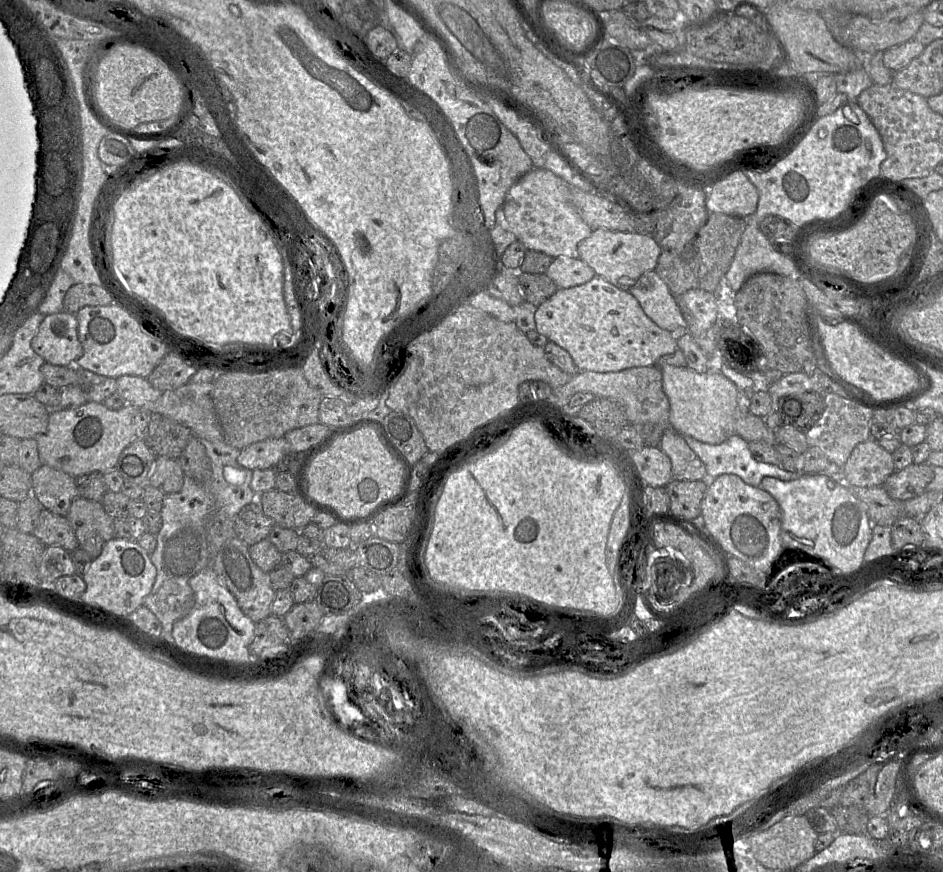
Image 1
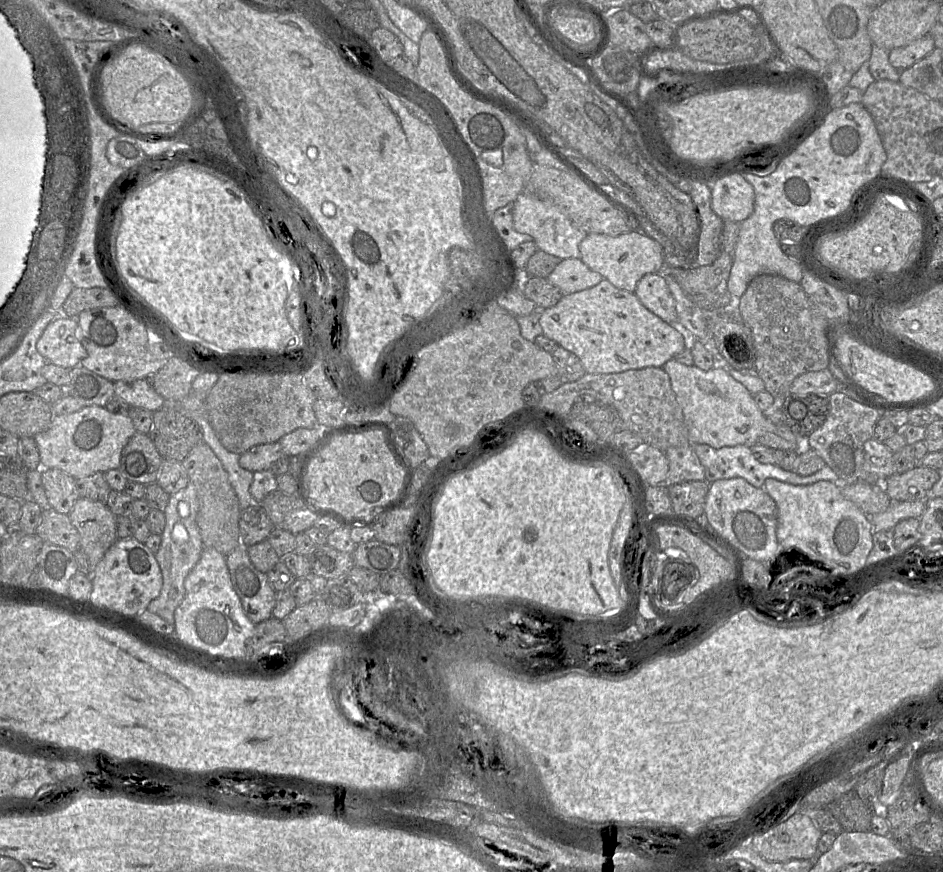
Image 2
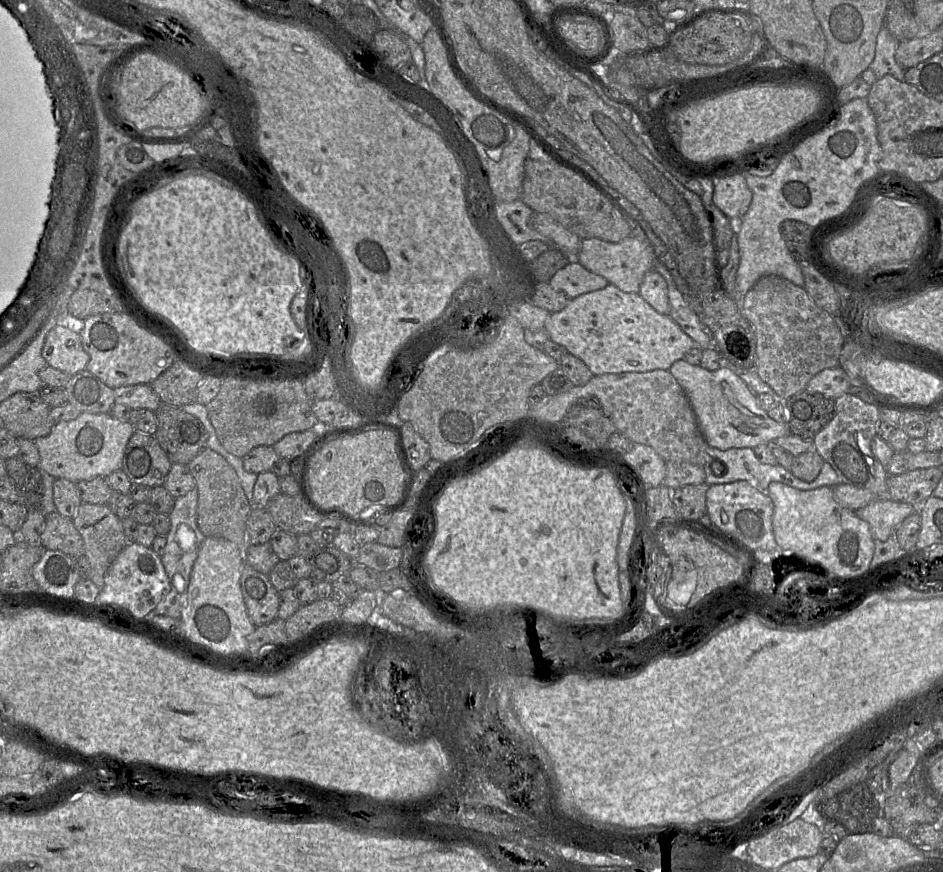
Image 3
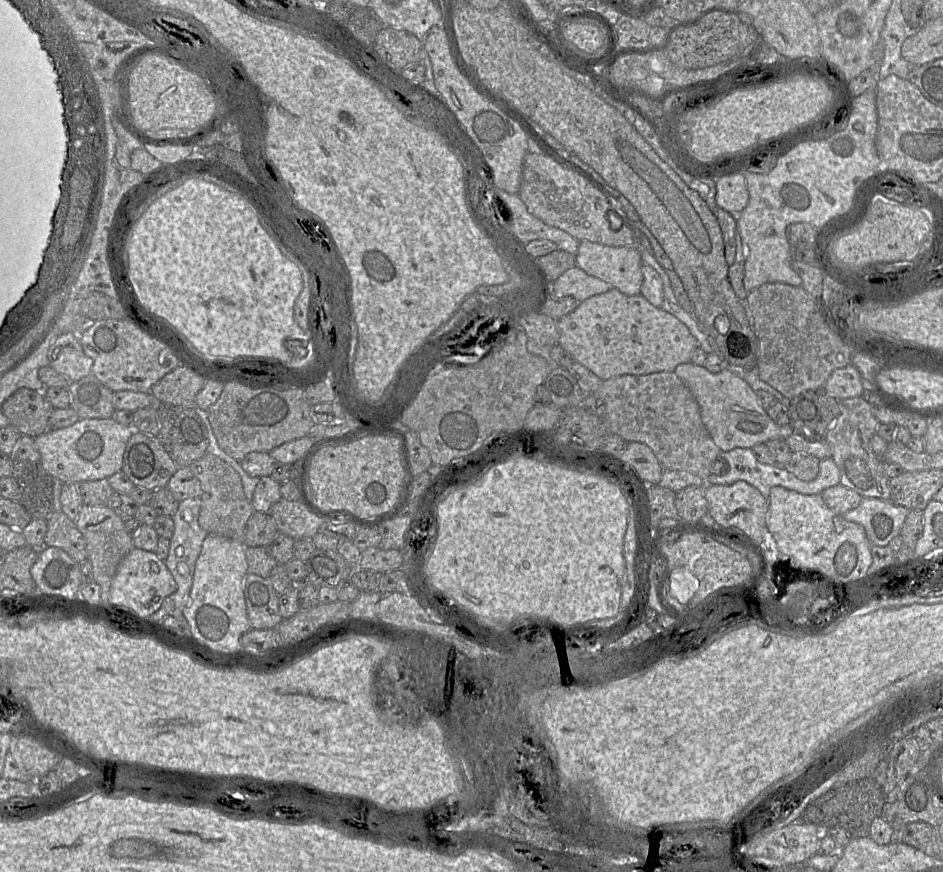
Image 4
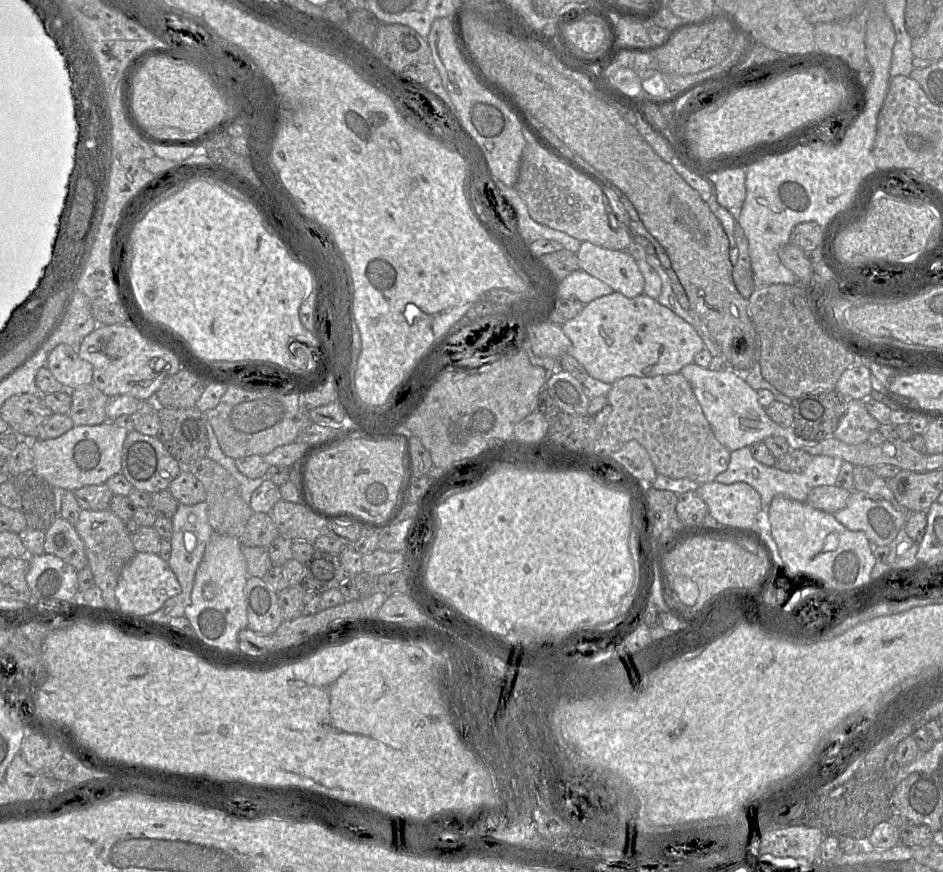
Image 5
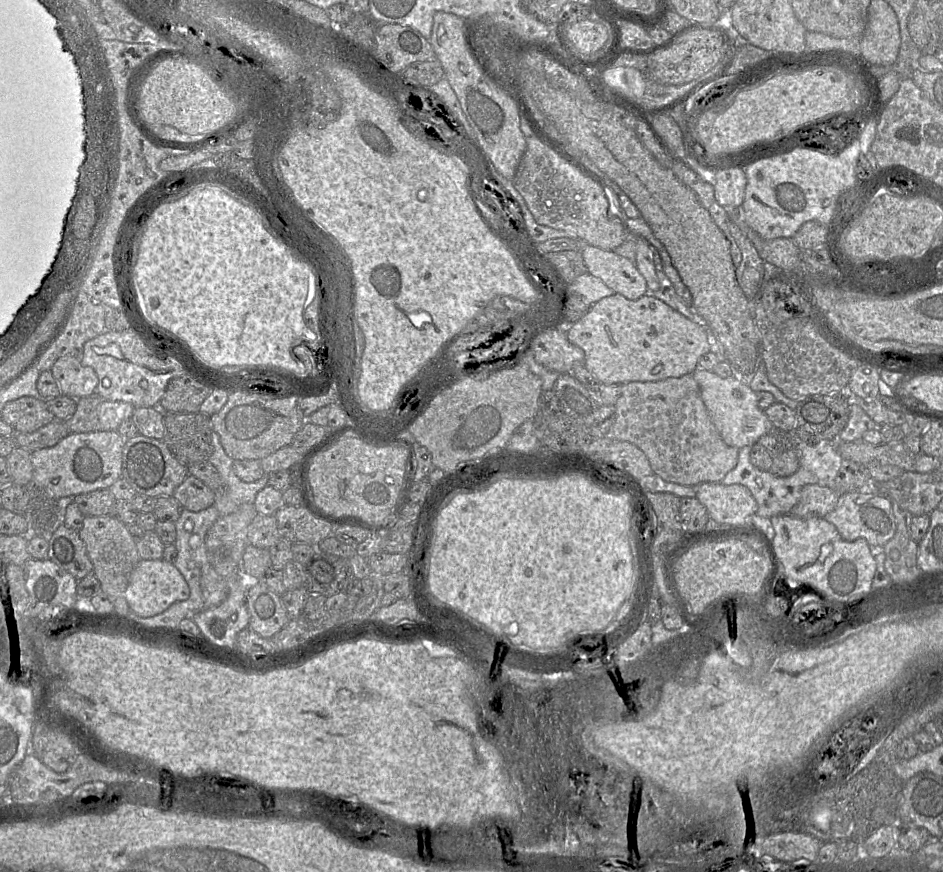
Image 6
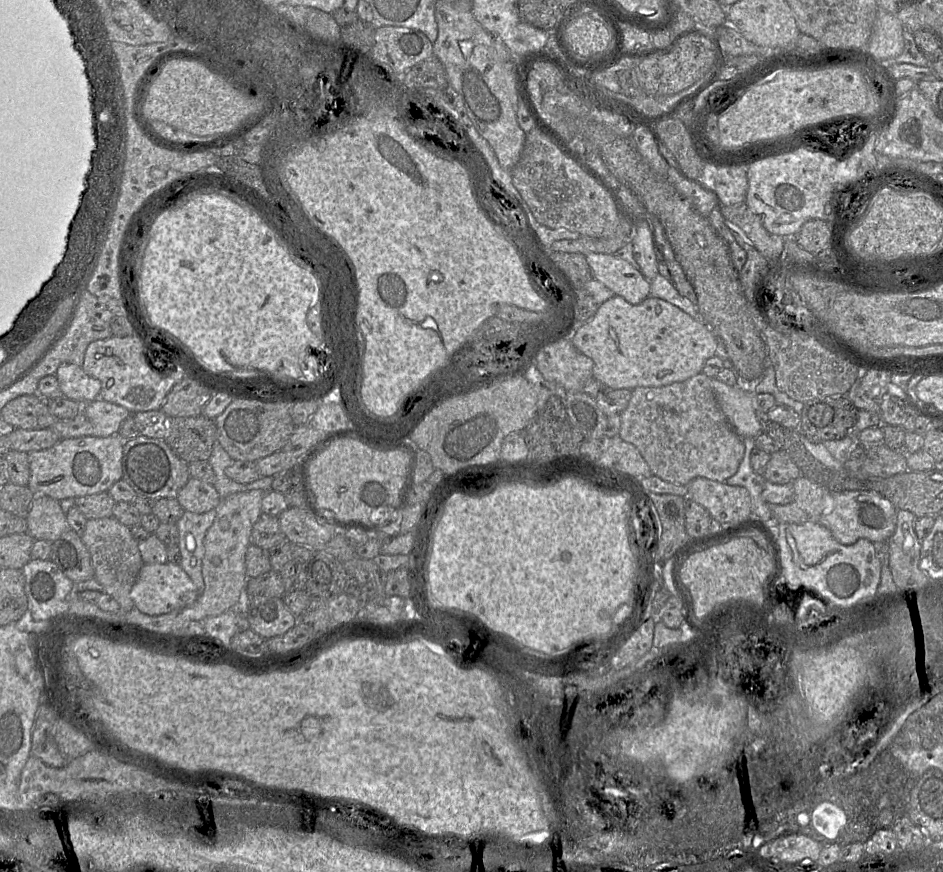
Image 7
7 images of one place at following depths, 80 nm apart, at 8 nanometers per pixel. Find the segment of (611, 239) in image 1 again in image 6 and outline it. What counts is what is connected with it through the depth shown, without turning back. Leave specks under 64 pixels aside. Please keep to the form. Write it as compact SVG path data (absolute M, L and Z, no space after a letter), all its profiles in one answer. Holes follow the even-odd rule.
M586 245L584 247L582 256L587 272L594 277L599 278L615 293L621 294L628 300L636 300L646 294L647 284L645 278L627 258L624 258L613 251L605 251L591 245Z

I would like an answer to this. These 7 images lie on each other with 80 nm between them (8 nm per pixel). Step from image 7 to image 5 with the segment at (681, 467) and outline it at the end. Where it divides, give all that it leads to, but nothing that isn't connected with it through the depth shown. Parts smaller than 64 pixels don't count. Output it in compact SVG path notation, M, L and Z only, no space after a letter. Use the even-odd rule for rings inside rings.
M682 374L654 377L625 376L611 384L607 399L611 405L611 413L605 424L605 434L622 443L637 440L647 450L657 474L704 484L714 481L718 474L727 469L731 451L716 439L691 385Z

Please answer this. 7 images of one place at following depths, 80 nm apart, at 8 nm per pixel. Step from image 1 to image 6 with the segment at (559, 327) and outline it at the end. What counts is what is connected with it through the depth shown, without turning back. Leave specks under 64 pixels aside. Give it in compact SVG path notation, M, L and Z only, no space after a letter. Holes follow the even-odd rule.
M614 293L591 305L588 312L576 322L565 327L568 340L585 353L584 366L603 384L624 384L631 381L659 381L692 374L699 358L710 352L706 331L677 312L663 301L651 295L628 300Z

